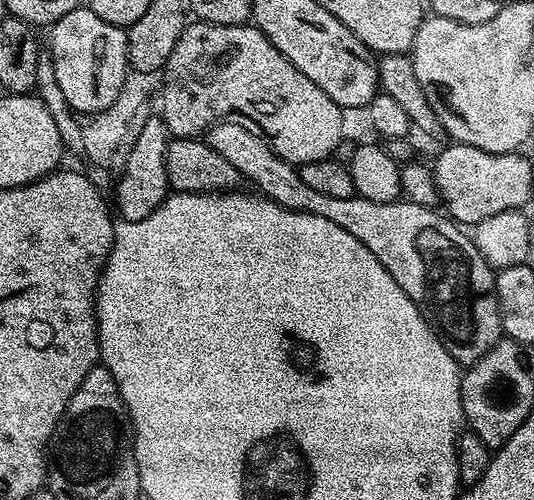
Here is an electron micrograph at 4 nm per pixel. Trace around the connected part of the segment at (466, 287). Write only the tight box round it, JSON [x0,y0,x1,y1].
[204,118,503,366]

